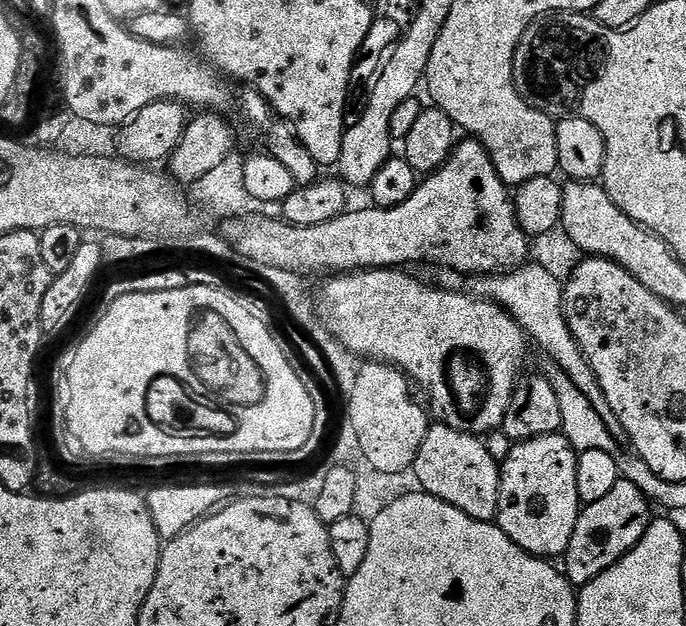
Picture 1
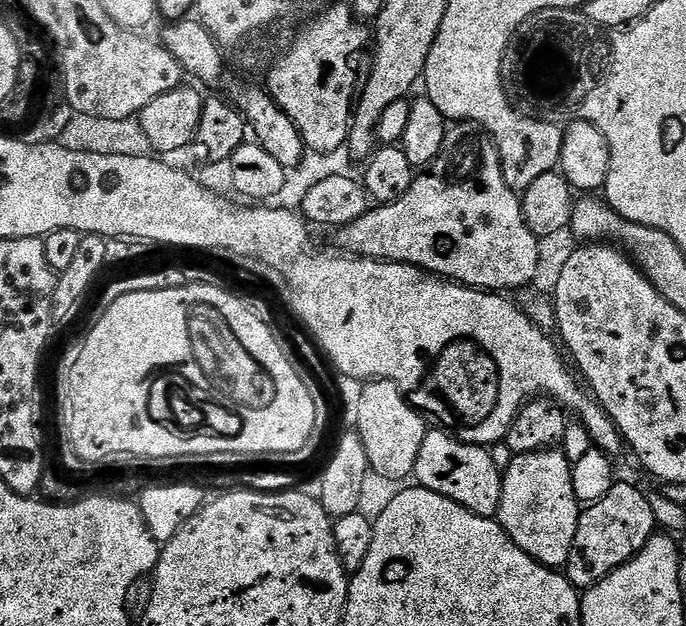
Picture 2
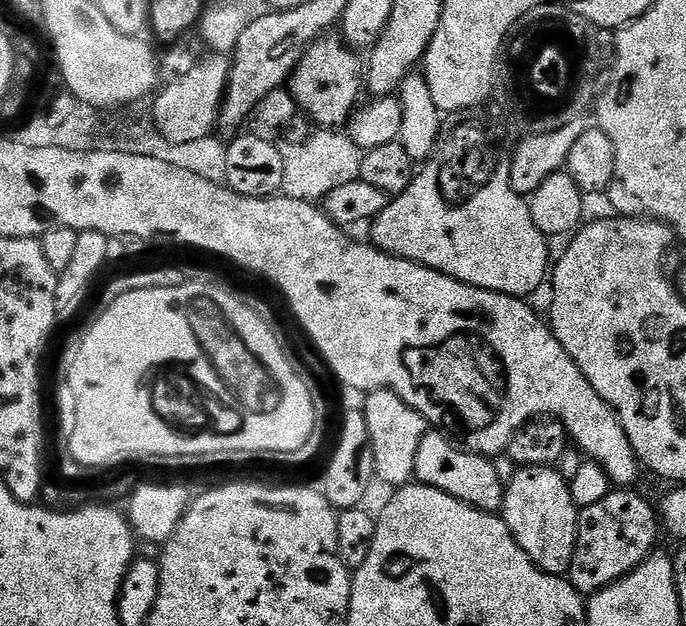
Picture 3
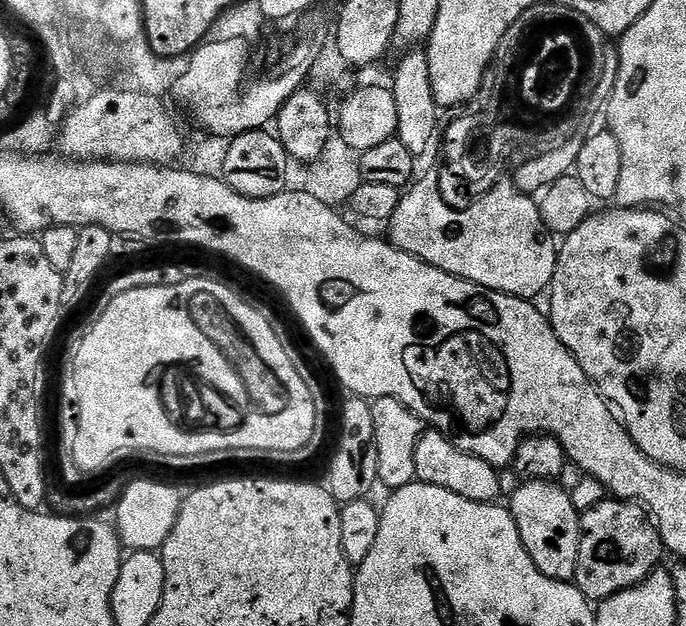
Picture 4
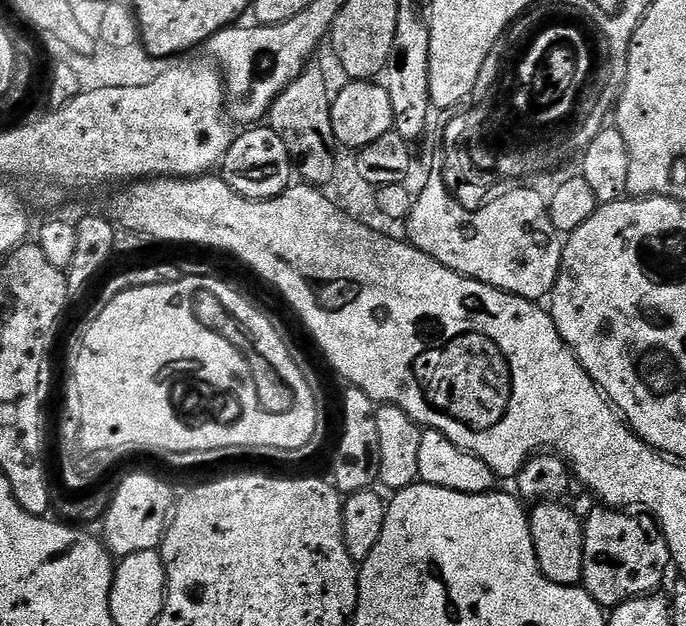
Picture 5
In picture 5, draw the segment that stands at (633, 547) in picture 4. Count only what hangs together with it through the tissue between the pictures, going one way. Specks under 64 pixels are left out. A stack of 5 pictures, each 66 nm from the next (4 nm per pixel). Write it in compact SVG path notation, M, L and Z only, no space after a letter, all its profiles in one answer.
M597 506L582 520L582 587L605 610L617 608L627 600L655 593L670 569L668 544L663 535L651 536L647 526L632 516L635 515L624 510Z

